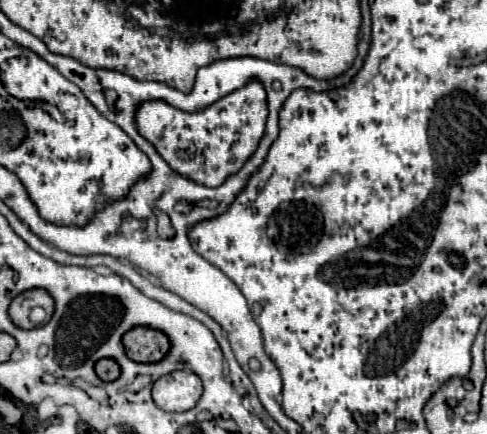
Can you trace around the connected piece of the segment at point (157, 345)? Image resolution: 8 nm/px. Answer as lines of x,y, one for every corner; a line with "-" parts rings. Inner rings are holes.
133,328
123,336
123,346
127,350
127,356
135,362
159,362
169,352
171,344
169,338
161,330
153,328

